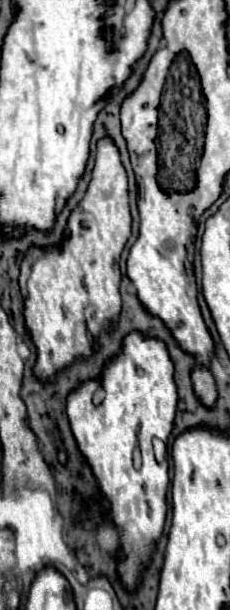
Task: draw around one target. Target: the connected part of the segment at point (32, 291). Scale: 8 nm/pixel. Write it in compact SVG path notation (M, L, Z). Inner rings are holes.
M110 137L96 143L96 161L84 199L68 217L68 237L60 247L30 247L20 265L20 291L24 297L24 317L28 333L38 349L34 373L40 379L52 379L58 371L68 367L74 359L90 355L94 339L104 331L104 323L118 317L120 301L120 253L130 237L130 205L128 205L128 177L120 159L120 151Z

